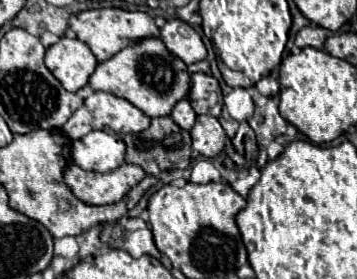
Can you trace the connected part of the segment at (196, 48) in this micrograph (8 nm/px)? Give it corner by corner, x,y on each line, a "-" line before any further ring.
171,18
165,22
165,26
161,28
161,40
169,48
169,52
179,56
185,64
199,62
207,56
207,48
201,36
181,18

